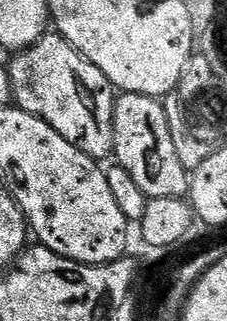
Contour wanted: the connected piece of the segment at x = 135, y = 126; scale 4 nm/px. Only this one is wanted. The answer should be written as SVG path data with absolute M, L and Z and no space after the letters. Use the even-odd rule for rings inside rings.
M120 93L115 99L113 116L114 161L137 183L137 188L152 198L186 199L189 194L189 172L177 157L173 148L173 136L169 132L167 106L158 98L140 94Z

